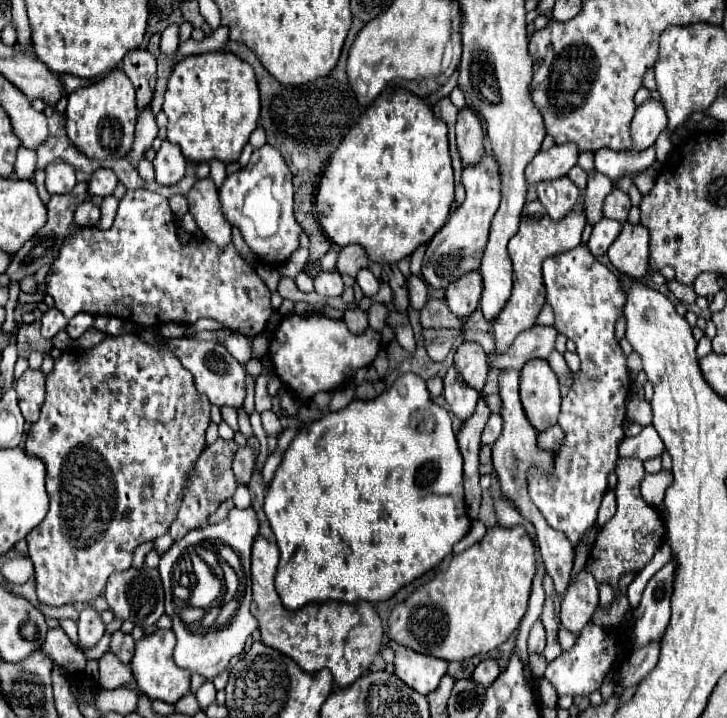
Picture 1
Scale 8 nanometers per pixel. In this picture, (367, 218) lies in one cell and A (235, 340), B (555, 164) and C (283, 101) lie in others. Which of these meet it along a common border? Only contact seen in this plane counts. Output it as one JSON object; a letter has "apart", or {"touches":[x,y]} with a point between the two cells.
{"A":"apart","B":"apart","C":{"touches":[321,178]}}

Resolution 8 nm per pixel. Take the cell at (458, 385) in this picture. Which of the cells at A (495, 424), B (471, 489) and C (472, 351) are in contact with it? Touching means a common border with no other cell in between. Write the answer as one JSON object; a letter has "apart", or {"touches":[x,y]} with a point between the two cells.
{"A":"apart","B":{"touches":[473,412]},"C":{"touches":[465,381]}}

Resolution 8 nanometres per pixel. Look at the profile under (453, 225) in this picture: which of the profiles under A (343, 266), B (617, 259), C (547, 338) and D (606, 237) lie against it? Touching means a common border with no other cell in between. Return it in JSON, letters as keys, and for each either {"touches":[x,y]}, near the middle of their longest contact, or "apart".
{"A":"apart","B":"apart","C":"apart","D":"apart"}

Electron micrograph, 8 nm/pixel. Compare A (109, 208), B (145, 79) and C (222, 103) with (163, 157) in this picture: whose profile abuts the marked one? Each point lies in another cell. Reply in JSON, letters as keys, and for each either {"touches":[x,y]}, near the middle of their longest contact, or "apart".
{"A":"apart","B":"apart","C":{"touches":[179,148]}}

